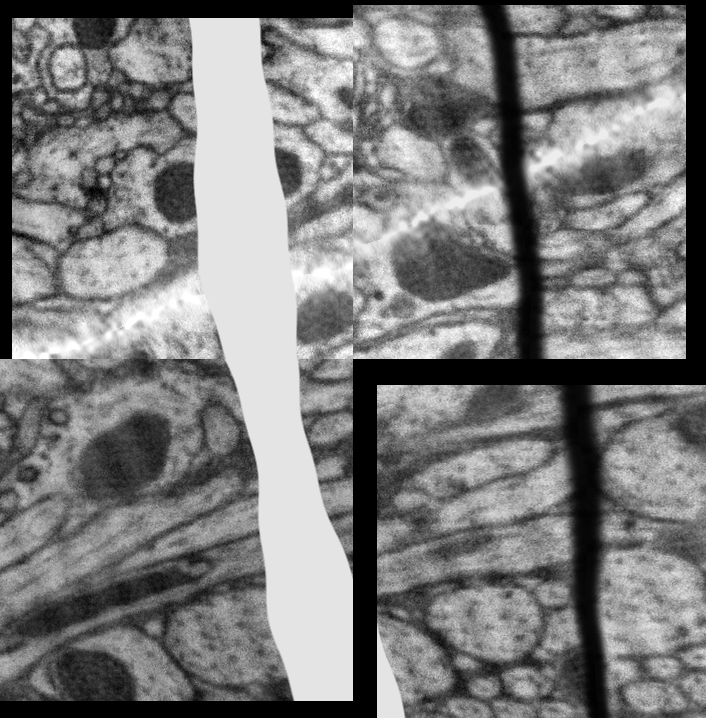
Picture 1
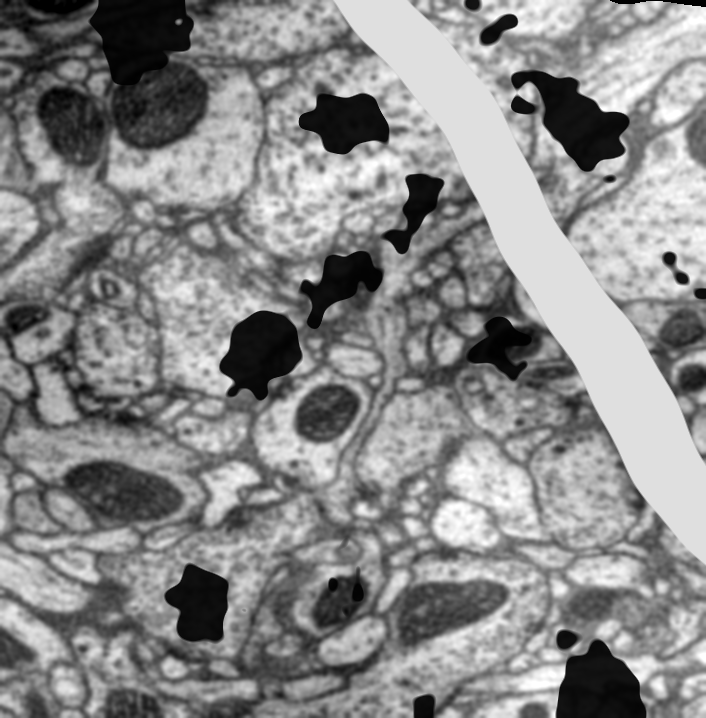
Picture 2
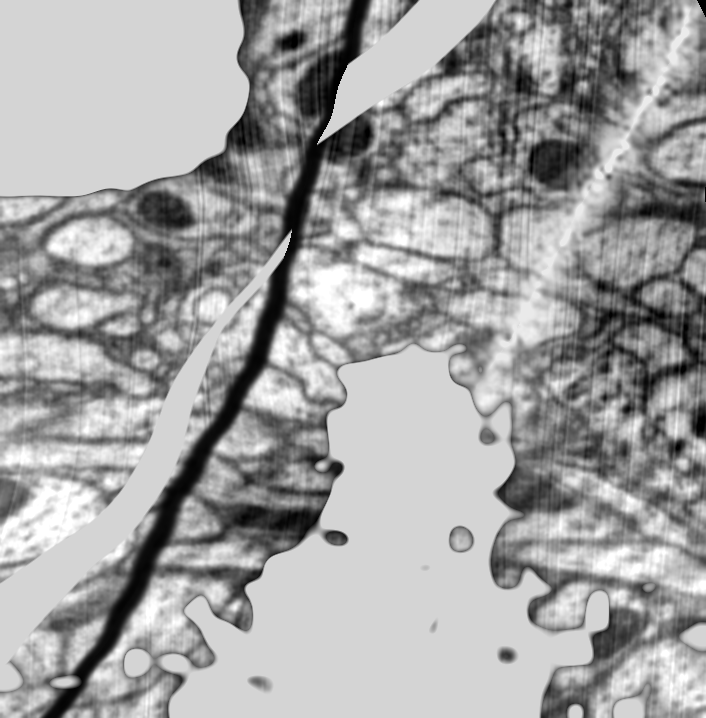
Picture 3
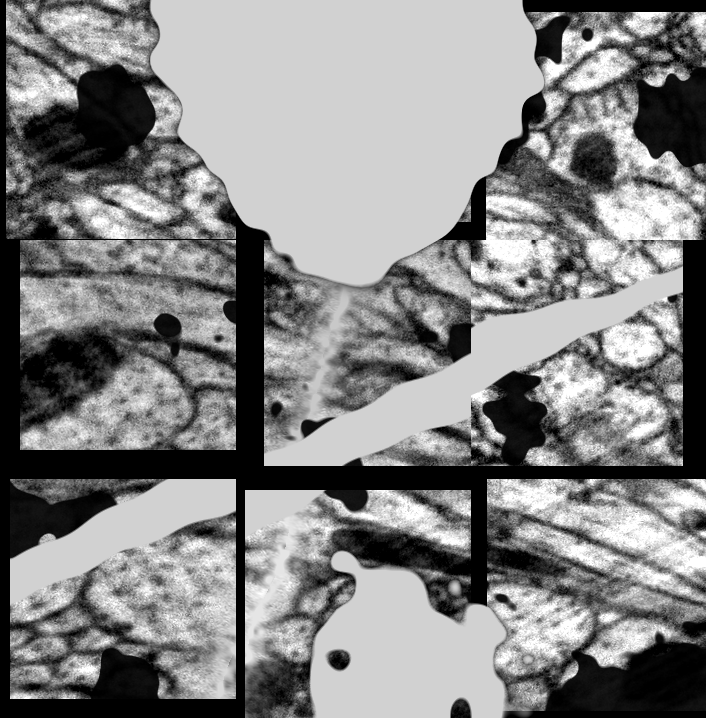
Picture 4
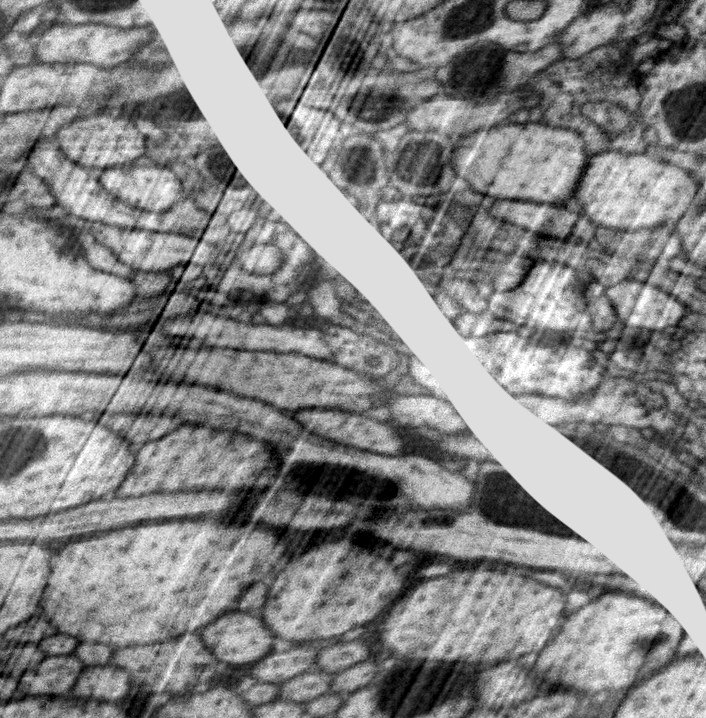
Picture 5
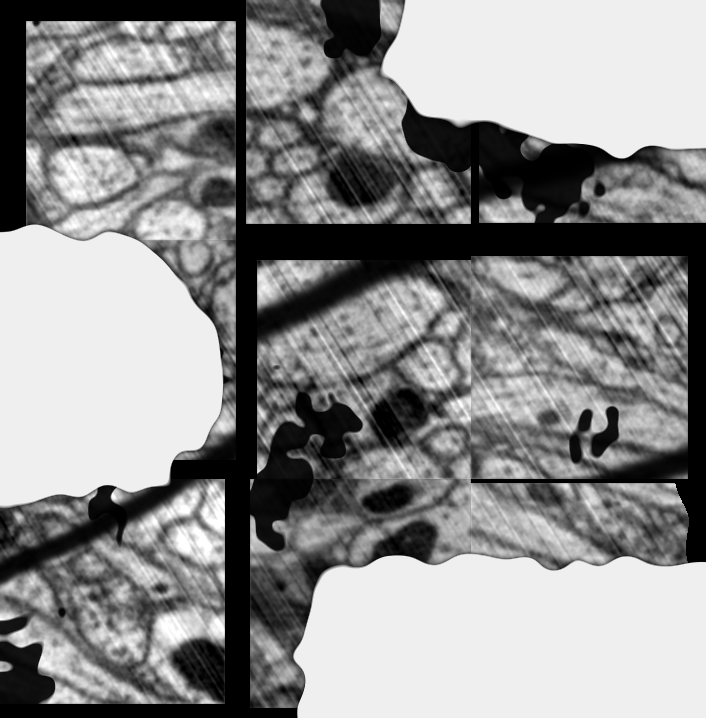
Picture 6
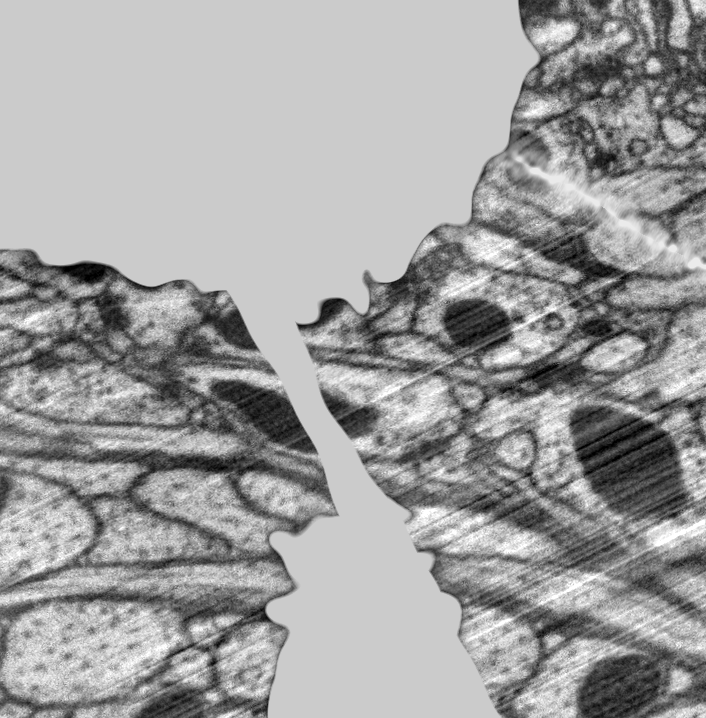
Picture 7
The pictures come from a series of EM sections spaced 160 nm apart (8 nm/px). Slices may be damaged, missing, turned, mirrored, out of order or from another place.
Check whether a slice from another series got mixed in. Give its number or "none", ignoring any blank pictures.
2

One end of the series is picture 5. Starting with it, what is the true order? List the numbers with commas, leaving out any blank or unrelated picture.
5, 3, 6, 4, 1, 7

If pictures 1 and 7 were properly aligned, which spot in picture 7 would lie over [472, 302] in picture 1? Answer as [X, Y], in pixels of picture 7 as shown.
[240, 356]

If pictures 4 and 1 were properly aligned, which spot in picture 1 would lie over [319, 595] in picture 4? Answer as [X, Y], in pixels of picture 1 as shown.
[534, 588]

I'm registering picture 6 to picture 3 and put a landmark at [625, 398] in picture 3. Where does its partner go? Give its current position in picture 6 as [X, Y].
[135, 633]

